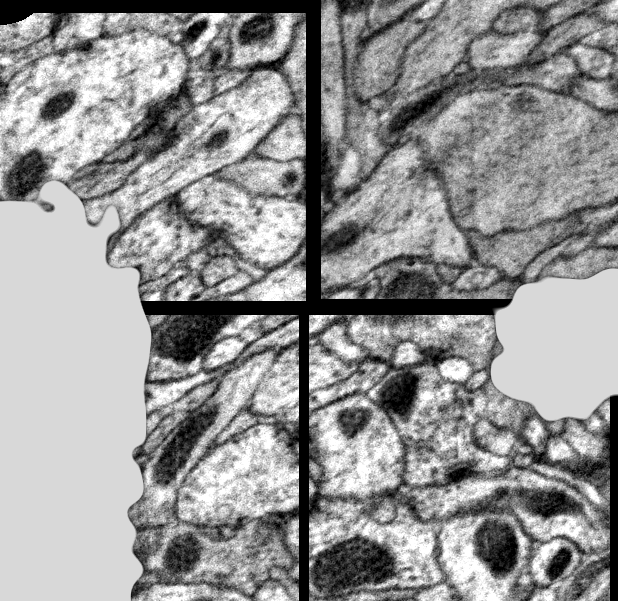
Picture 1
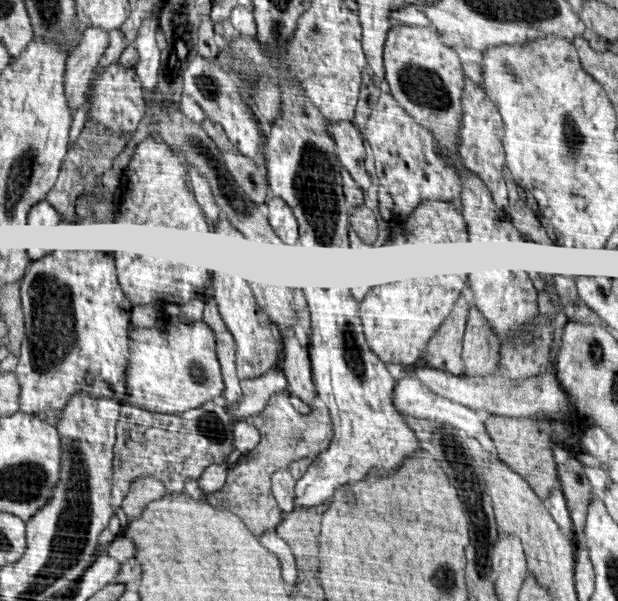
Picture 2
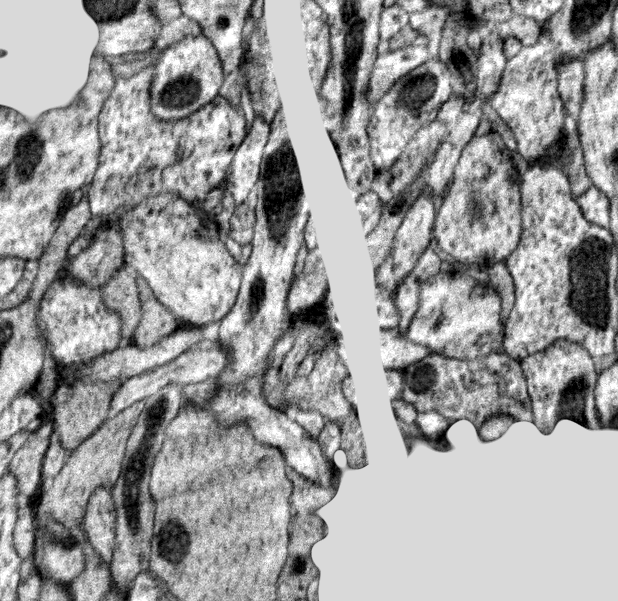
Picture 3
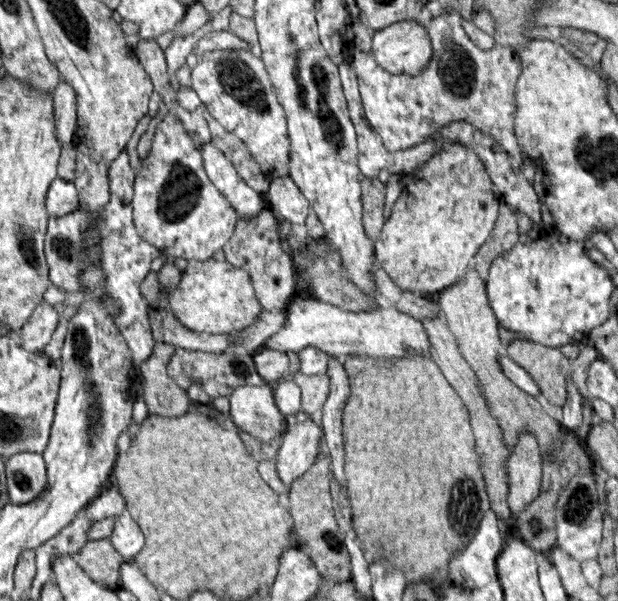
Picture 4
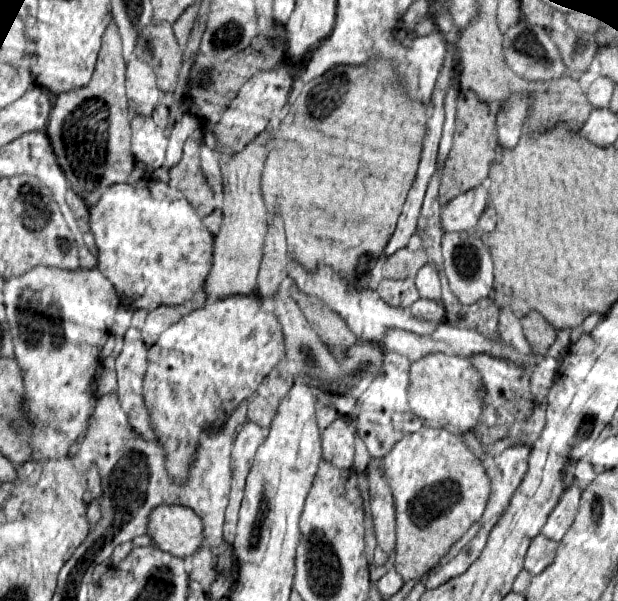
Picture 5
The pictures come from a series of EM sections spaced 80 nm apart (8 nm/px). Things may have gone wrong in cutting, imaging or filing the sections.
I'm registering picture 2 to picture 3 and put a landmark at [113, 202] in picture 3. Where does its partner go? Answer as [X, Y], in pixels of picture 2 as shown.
[487, 200]

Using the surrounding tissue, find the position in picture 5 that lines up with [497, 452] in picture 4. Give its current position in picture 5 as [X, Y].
[274, 124]

